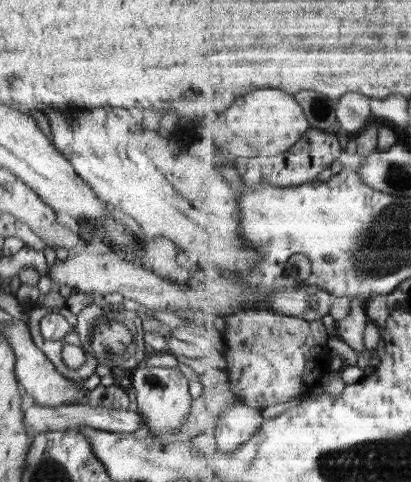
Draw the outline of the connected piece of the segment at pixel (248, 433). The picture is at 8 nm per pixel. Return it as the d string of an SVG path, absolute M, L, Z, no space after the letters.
M246 403L229 407L228 410L224 410L218 424L213 427L213 432L216 432L219 448L231 453L238 447L245 446L265 426L268 418L262 414L262 409Z

